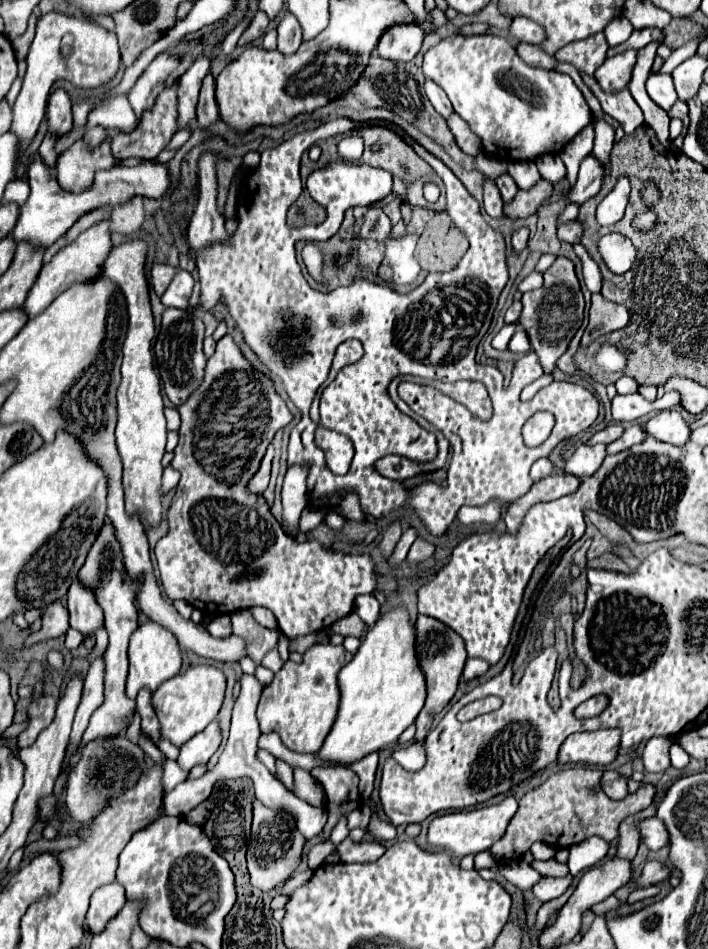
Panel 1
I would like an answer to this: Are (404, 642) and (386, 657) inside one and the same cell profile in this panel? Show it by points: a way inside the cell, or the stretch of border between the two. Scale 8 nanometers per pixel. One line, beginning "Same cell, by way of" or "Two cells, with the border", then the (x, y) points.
Same cell, by way of (395, 650)

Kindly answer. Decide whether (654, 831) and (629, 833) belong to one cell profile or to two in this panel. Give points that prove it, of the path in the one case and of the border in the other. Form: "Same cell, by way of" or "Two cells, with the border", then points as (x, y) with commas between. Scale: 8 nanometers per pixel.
Two cells, with the border (641, 842), (641, 832), (639, 829), (639, 825), (643, 823), (644, 820), (657, 817)

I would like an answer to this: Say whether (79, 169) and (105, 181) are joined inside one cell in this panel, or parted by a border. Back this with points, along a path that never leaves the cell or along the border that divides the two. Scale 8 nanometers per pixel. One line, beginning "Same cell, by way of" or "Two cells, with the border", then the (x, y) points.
Two cells, with the border (54, 170), (60, 186), (66, 192), (79, 194), (93, 186), (95, 175), (100, 170), (113, 168), (118, 164)

